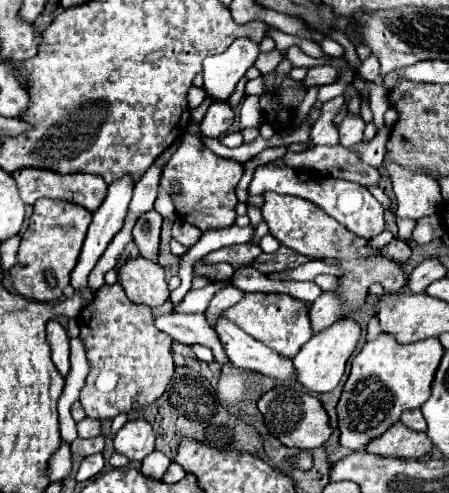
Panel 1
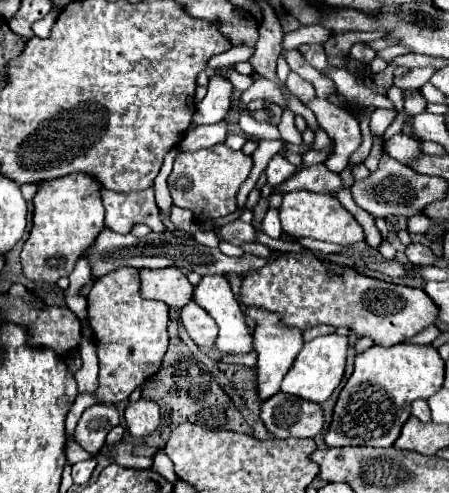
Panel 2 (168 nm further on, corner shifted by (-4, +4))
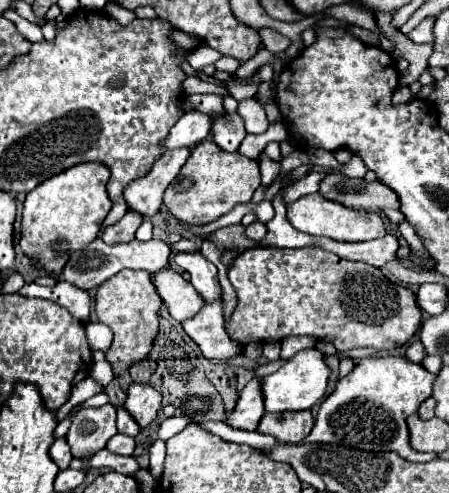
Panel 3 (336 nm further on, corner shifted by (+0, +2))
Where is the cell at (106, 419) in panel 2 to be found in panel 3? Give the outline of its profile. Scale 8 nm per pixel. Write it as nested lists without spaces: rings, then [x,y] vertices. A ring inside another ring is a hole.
[[[112,404],[100,408],[78,408],[70,414],[72,426],[66,432],[66,442],[72,448],[72,456],[88,460],[98,450],[106,448],[116,430],[116,408]]]

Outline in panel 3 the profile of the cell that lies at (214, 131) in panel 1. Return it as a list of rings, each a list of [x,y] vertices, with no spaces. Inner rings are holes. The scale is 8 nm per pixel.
[[[180,148],[172,152],[164,152],[156,164],[152,164],[150,172],[140,176],[140,180],[134,180],[124,188],[124,200],[128,210],[140,212],[140,216],[152,218],[160,206],[162,206],[162,194],[168,188],[168,184],[178,176],[182,164],[186,162],[190,150]]]

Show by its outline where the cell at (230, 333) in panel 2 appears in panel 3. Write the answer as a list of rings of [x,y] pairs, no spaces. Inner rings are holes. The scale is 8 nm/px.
[[[184,252],[184,254],[176,254],[174,262],[184,268],[190,276],[192,276],[192,286],[202,294],[202,298],[210,304],[216,298],[220,298],[222,288],[218,284],[218,276],[216,276],[216,266],[212,262],[208,262],[200,252]]]

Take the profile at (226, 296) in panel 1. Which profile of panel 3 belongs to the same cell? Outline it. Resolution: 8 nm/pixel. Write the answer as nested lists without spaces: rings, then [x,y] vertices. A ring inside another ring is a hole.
[[[254,246],[236,254],[228,278],[236,290],[236,308],[226,322],[228,336],[246,346],[248,342],[282,342],[290,336],[316,336],[316,340],[330,340],[338,352],[352,348],[396,350],[406,344],[422,322],[422,312],[412,290],[390,282],[384,272],[364,262],[352,262],[318,246],[304,248],[272,248]]]

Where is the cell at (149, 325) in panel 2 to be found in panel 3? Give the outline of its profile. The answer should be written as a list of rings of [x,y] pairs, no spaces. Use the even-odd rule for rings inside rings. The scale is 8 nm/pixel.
[[[124,270],[104,282],[96,292],[96,316],[114,332],[112,348],[106,352],[106,360],[112,364],[116,376],[128,370],[132,364],[144,360],[152,350],[152,342],[158,334],[158,308],[162,300],[152,284],[150,272]]]

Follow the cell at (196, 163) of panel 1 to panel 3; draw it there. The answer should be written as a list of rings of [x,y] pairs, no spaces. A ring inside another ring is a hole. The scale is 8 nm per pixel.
[[[204,140],[192,150],[178,178],[166,188],[164,204],[178,222],[188,226],[204,226],[234,210],[236,204],[248,202],[258,186],[260,170],[256,160],[246,158],[240,152],[224,152],[214,142]]]

